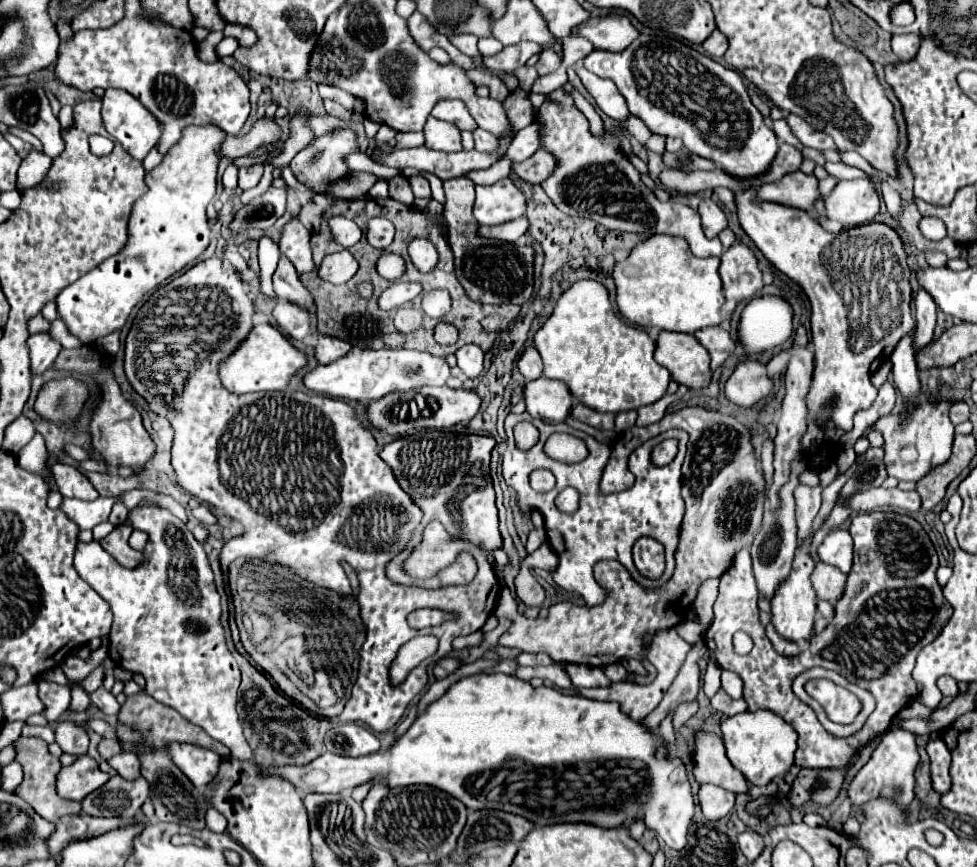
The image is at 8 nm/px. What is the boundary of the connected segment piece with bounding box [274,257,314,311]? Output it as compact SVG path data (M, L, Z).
M286 257L280 259L278 269L274 273L274 293L278 295L278 299L290 301L306 311L314 311L312 295L308 293L306 287L302 287L294 265Z

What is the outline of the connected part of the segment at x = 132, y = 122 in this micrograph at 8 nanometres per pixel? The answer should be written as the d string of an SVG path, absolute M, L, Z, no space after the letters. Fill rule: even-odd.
M106 89L102 97L102 119L110 137L114 137L134 159L146 157L162 135L162 123L158 123L158 119L138 99L122 89Z

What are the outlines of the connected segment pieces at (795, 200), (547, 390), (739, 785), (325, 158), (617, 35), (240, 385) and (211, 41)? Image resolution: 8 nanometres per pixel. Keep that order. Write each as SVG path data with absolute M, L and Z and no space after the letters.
M802 171L786 173L780 181L764 183L758 187L758 199L802 211L812 211L818 197L818 179L814 175L804 175Z
M534 379L524 387L526 411L548 423L564 423L570 415L572 395L562 381L554 379Z
M698 731L694 737L694 779L702 783L718 785L732 793L746 793L748 783L744 775L732 767L724 753L722 739L710 731Z
M338 129L318 137L314 145L298 151L290 161L290 169L306 187L310 187L316 195L322 195L332 181L350 171L344 165L342 155L354 151L358 151L356 133L352 129Z
M626 15L592 17L588 19L588 23L582 23L582 27L578 27L576 31L578 35L590 39L594 49L614 51L614 53L626 49L640 35Z
M256 323L248 337L220 363L222 385L232 393L252 393L252 391L284 391L288 379L306 367L306 355L288 343L288 339L268 323Z
M212 31L202 43L198 43L198 55L200 55L202 59L208 59L208 61L218 59L214 51L216 51L216 45L222 41L222 37L224 37L222 31Z

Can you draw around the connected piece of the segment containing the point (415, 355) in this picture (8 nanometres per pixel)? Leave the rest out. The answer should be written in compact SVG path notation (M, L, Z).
M352 347L344 357L334 363L318 365L302 377L306 389L316 391L320 395L328 395L332 399L348 399L354 403L368 403L380 399L390 391L408 391L422 385L444 385L450 377L450 367L444 357L434 357L422 351L410 349L360 349Z

